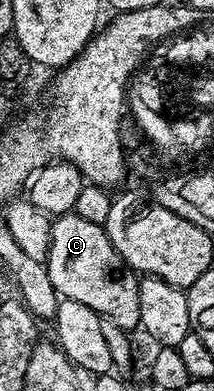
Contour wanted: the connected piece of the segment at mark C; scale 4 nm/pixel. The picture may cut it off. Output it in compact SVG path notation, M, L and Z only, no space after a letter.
M80 213L58 216L51 225L51 244L45 260L46 282L53 285L60 299L89 305L100 319L113 321L122 331L131 333L141 321L141 297L136 272L113 249L106 226L94 223Z

